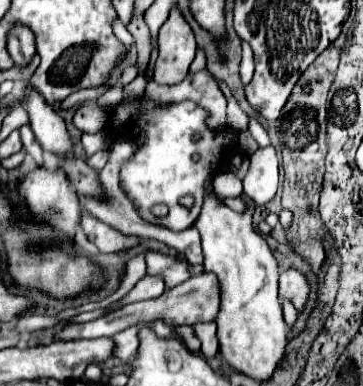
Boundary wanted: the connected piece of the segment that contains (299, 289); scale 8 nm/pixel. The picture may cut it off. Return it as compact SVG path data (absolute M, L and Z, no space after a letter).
M287 269L287 271L281 273L281 277L279 277L279 297L291 299L293 305L297 309L301 309L307 301L307 295L309 295L309 285L299 271Z

